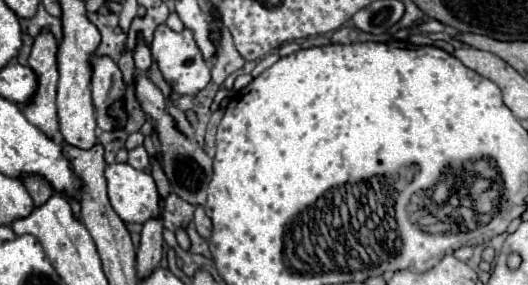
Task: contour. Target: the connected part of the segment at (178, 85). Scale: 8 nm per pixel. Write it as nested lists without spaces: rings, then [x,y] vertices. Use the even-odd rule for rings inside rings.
[[[160,25],[154,33],[154,41],[152,41],[150,51],[152,51],[152,57],[158,61],[158,67],[164,75],[164,79],[170,83],[174,93],[196,95],[210,83],[210,69],[208,69],[206,61],[202,59],[202,53],[196,47],[192,33],[188,29],[184,29],[182,33],[174,33],[166,25]]]

